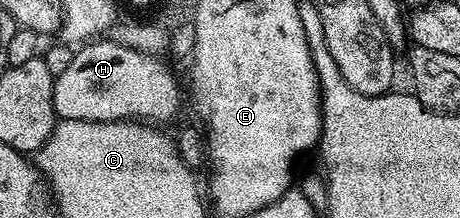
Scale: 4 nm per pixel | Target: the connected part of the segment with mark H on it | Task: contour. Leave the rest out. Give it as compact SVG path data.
M104 37L83 44L73 54L70 66L55 76L52 100L57 116L61 120L95 123L139 121L145 125L164 125L160 123L170 122L180 111L180 87L175 73L160 57L109 39Z

